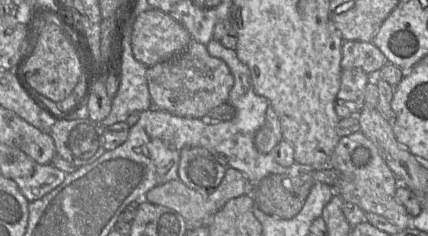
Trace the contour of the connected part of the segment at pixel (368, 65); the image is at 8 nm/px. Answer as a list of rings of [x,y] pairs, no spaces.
[[[344,40],[342,43],[341,68],[361,68],[369,75],[375,76],[389,60],[372,42]]]

